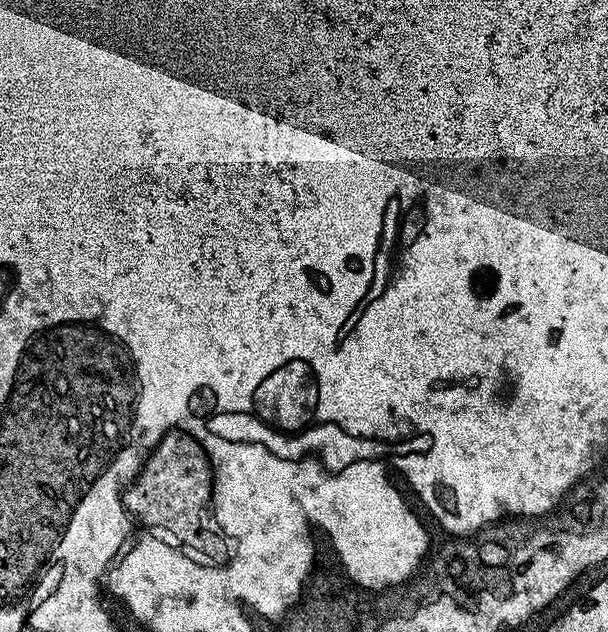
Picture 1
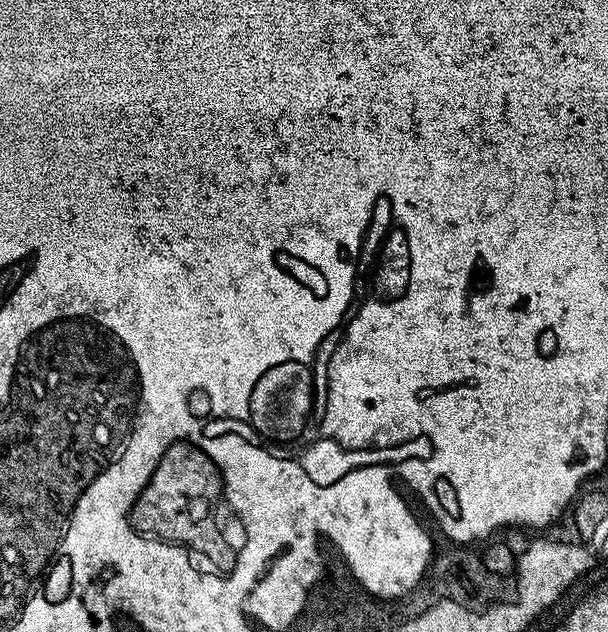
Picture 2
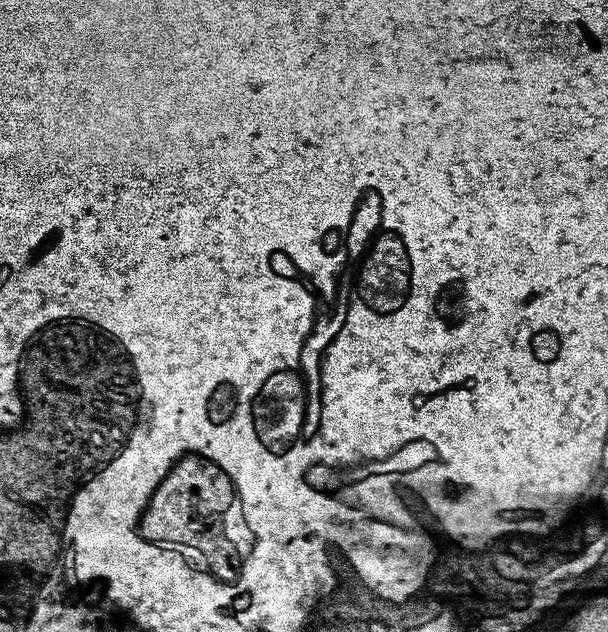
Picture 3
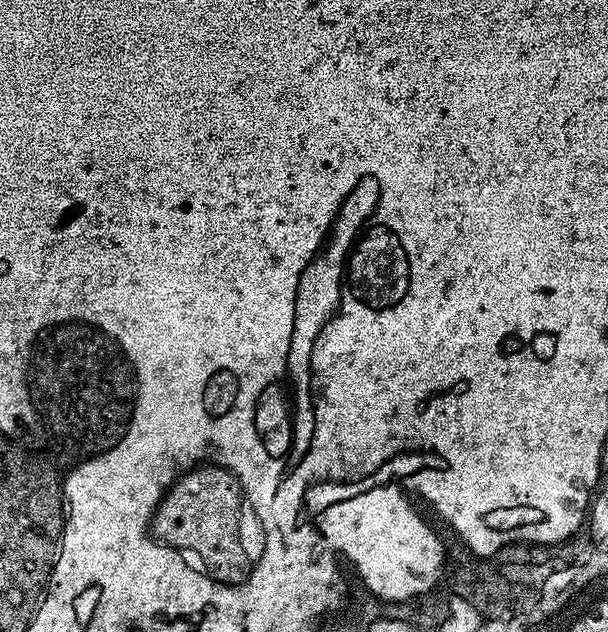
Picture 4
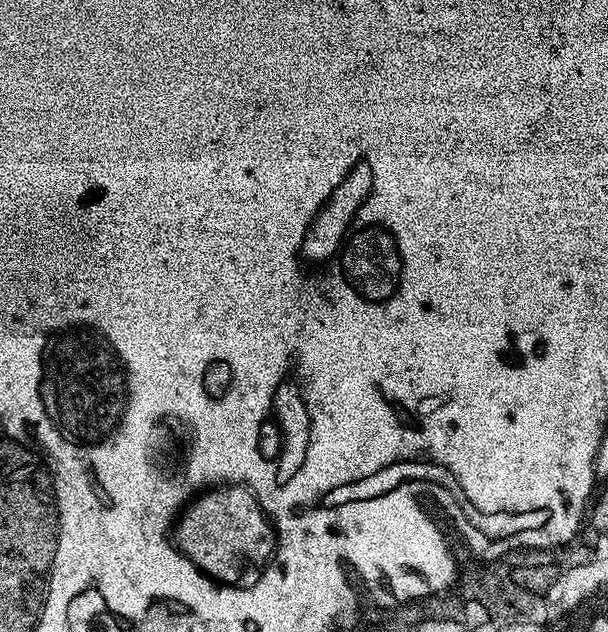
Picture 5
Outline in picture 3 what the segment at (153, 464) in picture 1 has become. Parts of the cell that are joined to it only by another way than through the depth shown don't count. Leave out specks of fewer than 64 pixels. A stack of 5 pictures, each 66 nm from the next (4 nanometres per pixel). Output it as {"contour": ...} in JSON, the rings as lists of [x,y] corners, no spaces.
{"contour":[[[183,456],[169,472],[161,475],[145,506],[148,520],[248,520],[244,499],[236,493],[232,479],[205,456]]]}

